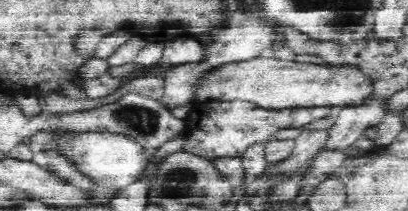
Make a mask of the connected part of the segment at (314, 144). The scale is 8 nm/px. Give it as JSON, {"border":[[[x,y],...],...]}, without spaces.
{"border":[[[305,129],[299,132],[299,135],[294,139],[295,148],[293,154],[287,160],[273,164],[271,167],[275,171],[283,171],[283,173],[294,171],[298,164],[304,163],[307,159],[317,155],[322,150],[322,146],[329,138],[329,134],[330,129]]]}

